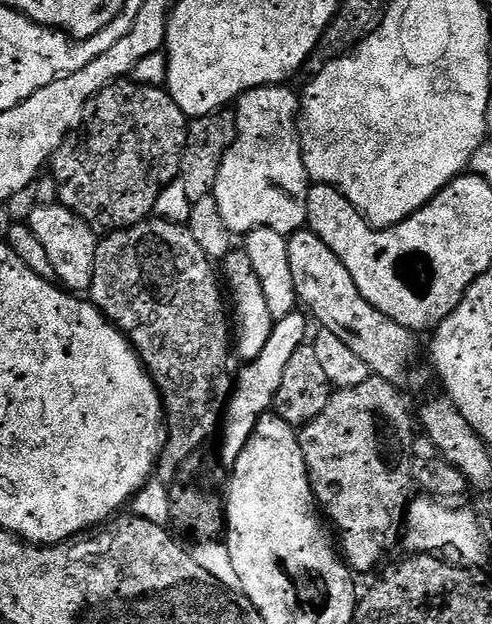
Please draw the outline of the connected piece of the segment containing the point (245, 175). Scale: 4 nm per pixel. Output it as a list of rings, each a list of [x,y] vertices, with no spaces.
[[[289,86],[257,87],[246,91],[236,100],[238,115],[233,116],[234,141],[230,144],[218,176],[214,182],[212,198],[218,206],[220,217],[232,233],[247,233],[259,229],[274,231],[289,237],[295,231],[303,230],[306,221],[306,192],[308,176],[302,161],[302,147],[298,144],[296,116],[300,111],[300,99],[289,91]]]

